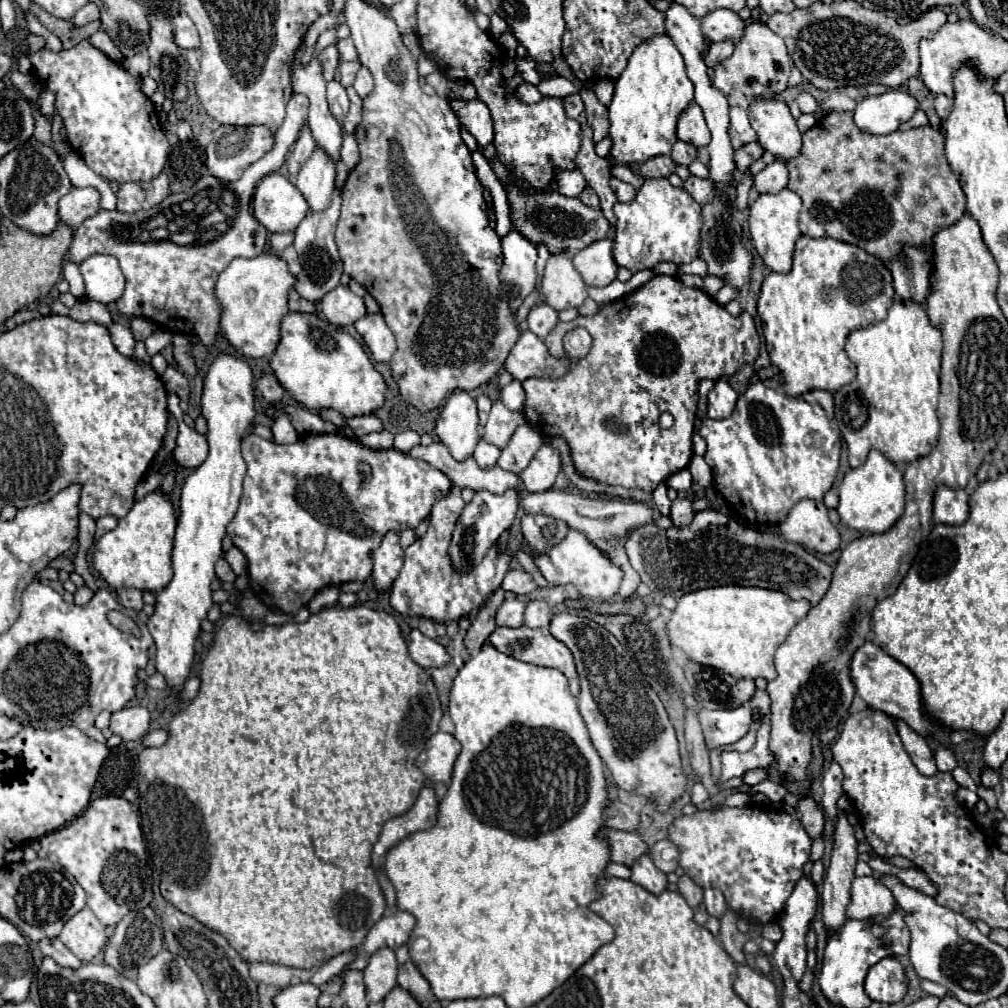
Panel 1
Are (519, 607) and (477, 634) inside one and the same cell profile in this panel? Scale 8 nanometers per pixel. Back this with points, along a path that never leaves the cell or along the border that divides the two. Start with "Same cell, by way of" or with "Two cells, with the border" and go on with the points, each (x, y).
Two cells, with the border (496, 627), (495, 618), (497, 615), (497, 610), (499, 610), (501, 604), (503, 604), (503, 602), (506, 600)

